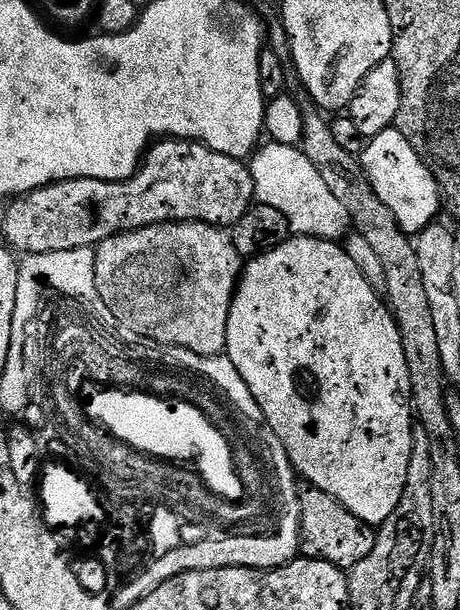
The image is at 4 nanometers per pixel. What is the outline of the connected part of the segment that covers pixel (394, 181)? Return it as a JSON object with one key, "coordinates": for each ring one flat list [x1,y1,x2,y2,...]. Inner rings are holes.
{"coordinates":[[384,129,379,135,368,138,367,144,359,154,361,170,371,183,375,195,395,215,395,223,404,233,416,235,438,220,437,212,441,209,443,194,437,185,433,173,423,163,423,159,403,139,398,129]]}

